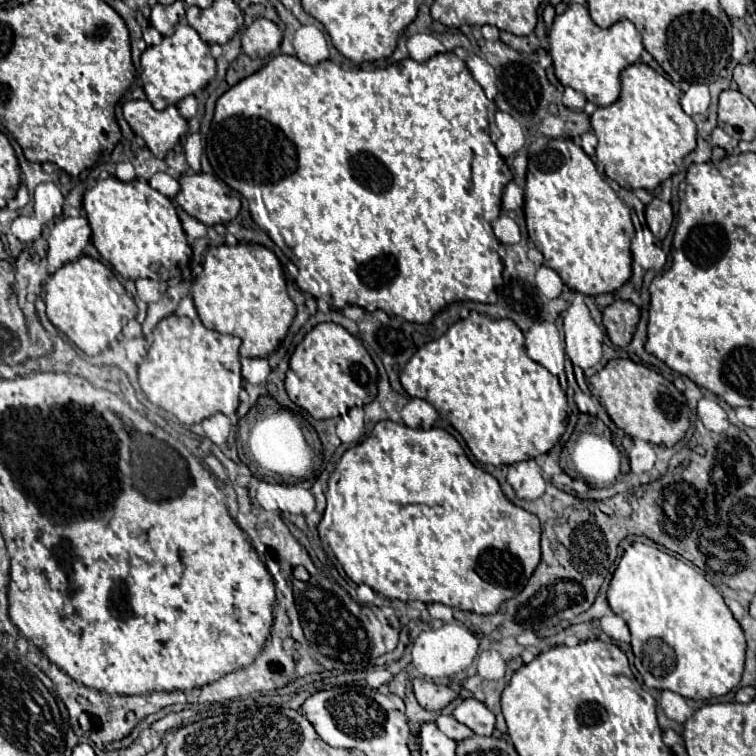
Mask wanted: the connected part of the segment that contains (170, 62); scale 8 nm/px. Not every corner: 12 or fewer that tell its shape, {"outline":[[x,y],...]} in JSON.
{"outline":[[190,25],[142,53],[152,107],[166,109],[216,77]]}

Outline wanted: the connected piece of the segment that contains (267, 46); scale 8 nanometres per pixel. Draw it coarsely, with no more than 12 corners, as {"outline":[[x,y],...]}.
{"outline":[[256,19],[242,33],[242,51],[264,59],[280,51],[282,31]]}

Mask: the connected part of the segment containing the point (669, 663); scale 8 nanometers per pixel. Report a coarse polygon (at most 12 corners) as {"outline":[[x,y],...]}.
{"outline":[[634,541],[608,587],[646,687],[740,683],[744,633],[714,585]]}

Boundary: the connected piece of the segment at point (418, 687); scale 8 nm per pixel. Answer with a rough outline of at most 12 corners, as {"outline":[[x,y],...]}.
{"outline":[[414,679],[418,703],[440,711],[458,697],[450,687]]}

